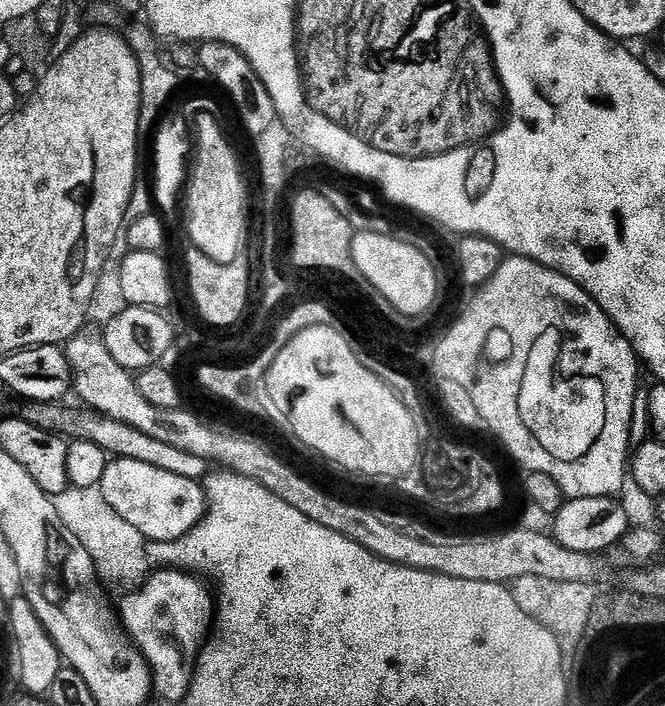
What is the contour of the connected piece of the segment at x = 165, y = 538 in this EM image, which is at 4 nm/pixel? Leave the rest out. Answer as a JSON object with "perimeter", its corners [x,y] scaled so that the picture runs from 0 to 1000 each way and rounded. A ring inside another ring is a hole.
{"perimeter":[[[164,650],[159,671],[153,671],[147,690],[159,711],[226,768],[253,771],[257,765],[272,765],[298,745],[310,724],[307,693],[299,678],[274,676],[220,654]]]}

